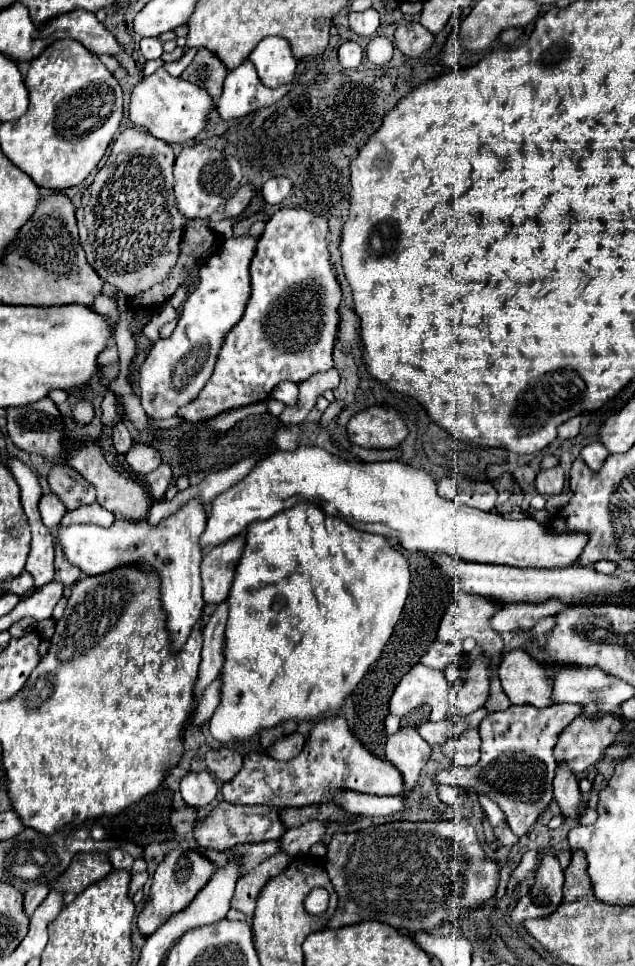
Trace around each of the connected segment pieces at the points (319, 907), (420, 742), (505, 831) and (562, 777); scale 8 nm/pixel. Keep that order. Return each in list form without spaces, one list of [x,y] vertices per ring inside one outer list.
[[[316,891],[308,893],[308,897],[304,899],[304,909],[310,915],[320,915],[328,905],[328,897],[326,895],[316,895]]]
[[[402,727],[386,741],[386,759],[400,771],[404,787],[414,791],[426,761],[430,759],[430,745],[414,727]]]
[[[502,825],[502,827],[496,827],[494,829],[494,835],[498,837],[498,841],[502,843],[502,845],[516,845],[518,843],[518,837],[512,833],[512,829],[508,827],[508,825]]]
[[[556,765],[556,775],[554,775],[554,799],[558,801],[562,815],[578,819],[582,811],[582,801],[580,801],[580,789],[578,789],[578,779],[576,775],[564,765]]]

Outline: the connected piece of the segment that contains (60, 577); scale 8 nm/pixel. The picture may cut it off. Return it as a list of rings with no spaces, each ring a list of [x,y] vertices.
[[[56,543],[56,581],[62,581],[66,587],[70,587],[72,583],[76,583],[80,579],[80,569],[76,569],[68,559],[64,559],[66,555],[60,549],[60,543]]]

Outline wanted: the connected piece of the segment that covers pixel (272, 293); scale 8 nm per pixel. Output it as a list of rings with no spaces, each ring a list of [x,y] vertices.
[[[280,209],[270,217],[260,235],[256,255],[250,265],[252,295],[246,305],[244,317],[226,335],[220,355],[216,359],[214,375],[192,403],[180,407],[178,417],[188,423],[210,421],[220,413],[268,399],[272,389],[284,379],[302,383],[310,375],[334,367],[332,349],[338,333],[338,307],[342,301],[342,289],[330,263],[326,235],[328,219],[306,209]]]

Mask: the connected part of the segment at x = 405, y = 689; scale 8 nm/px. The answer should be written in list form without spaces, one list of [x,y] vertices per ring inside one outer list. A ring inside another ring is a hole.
[[[418,663],[398,683],[392,695],[390,713],[404,717],[412,709],[428,703],[430,721],[442,721],[452,713],[448,695],[450,695],[450,687],[446,683],[444,673]]]

